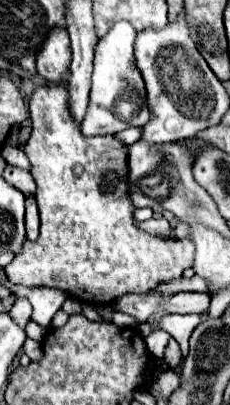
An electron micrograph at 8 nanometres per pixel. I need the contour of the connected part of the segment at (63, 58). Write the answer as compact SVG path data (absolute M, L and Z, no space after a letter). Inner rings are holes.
M54 29L48 39L44 41L38 57L36 57L36 65L38 65L38 73L48 81L48 83L68 83L70 77L70 39L68 33L64 29Z

